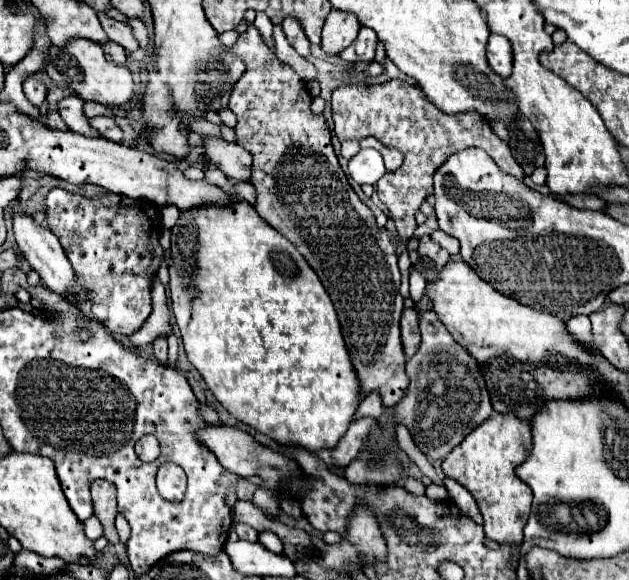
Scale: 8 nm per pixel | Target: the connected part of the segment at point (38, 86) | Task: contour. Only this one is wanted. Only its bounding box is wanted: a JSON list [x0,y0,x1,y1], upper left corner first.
[24,76,46,106]

